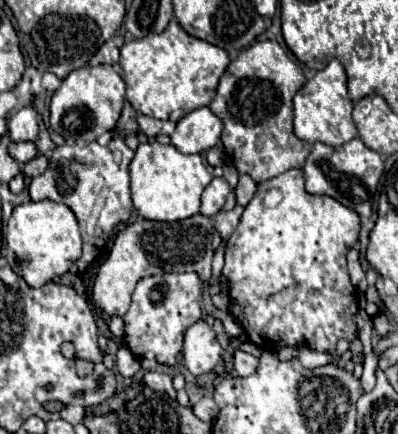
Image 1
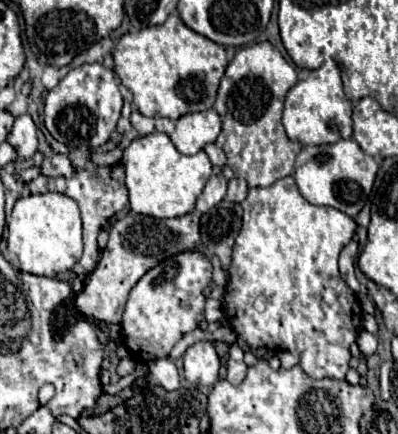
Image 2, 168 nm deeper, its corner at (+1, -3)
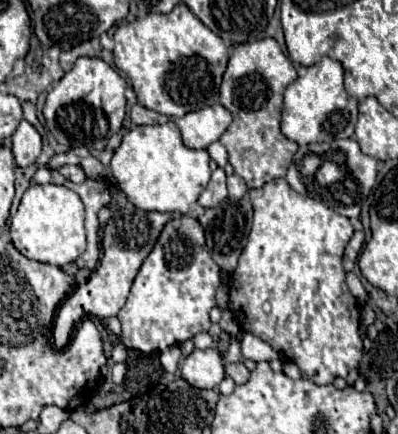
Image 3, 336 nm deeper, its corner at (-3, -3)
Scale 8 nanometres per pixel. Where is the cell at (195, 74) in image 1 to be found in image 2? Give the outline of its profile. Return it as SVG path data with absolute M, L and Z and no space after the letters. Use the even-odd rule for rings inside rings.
M172 13L164 25L122 35L112 55L116 63L114 71L132 93L138 111L146 117L168 117L172 121L212 107L228 63L222 45L188 29L176 13Z

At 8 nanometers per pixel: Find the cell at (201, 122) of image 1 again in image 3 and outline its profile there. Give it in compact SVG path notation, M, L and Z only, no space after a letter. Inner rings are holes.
M220 103L190 111L184 117L176 119L184 145L190 149L206 149L210 143L220 139L220 135L228 129L230 123L232 113Z

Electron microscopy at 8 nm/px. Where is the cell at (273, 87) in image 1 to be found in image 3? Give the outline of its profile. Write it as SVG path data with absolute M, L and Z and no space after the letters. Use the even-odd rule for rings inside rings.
M260 39L254 43L236 45L222 85L220 103L232 111L234 121L220 137L220 143L228 151L228 161L234 171L246 181L248 189L260 189L272 179L286 177L290 159L294 157L298 145L286 139L280 131L280 107L282 91L296 79L296 69L292 61L282 53L276 39Z

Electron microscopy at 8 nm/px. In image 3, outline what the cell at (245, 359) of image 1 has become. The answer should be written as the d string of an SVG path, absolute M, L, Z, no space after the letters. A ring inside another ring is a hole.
M226 363L224 369L226 369L226 375L230 375L234 379L236 385L246 383L250 377L250 371L244 367L244 363Z

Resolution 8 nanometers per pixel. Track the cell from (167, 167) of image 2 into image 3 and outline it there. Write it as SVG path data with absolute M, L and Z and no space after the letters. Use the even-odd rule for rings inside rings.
M172 119L164 125L138 125L132 127L110 161L112 175L128 201L144 211L160 213L186 213L210 181L208 151L188 149L182 143L180 131Z

